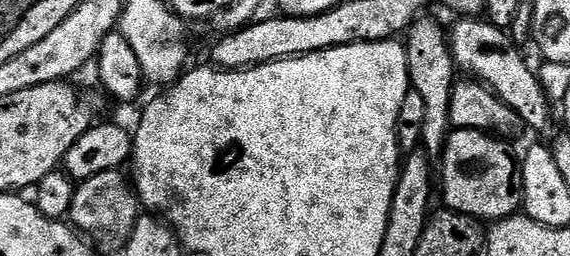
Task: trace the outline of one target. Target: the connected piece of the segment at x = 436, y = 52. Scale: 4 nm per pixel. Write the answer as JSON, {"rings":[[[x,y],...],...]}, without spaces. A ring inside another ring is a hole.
{"rings":[[[420,17],[405,35],[407,49],[407,72],[411,78],[410,88],[420,94],[425,105],[425,125],[421,132],[421,143],[428,156],[435,157],[447,143],[447,136],[452,130],[449,117],[449,101],[457,82],[457,66],[451,53],[448,32],[439,23],[428,17]]]}

